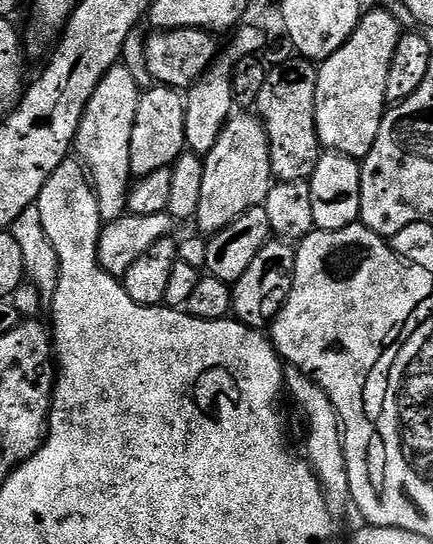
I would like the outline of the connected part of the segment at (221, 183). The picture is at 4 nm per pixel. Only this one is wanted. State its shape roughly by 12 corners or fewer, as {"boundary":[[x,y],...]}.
{"boundary":[[234,114],[204,156],[195,225],[212,235],[273,186],[268,133]]}

